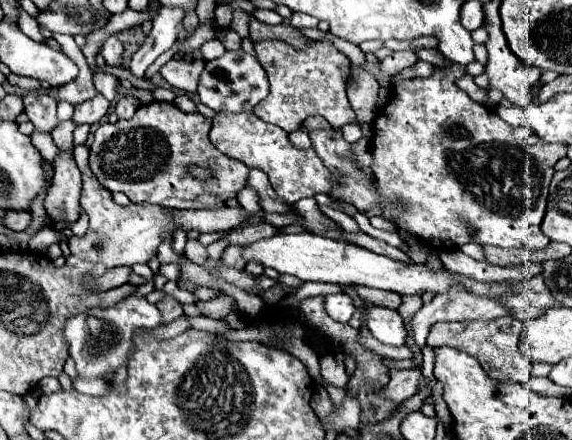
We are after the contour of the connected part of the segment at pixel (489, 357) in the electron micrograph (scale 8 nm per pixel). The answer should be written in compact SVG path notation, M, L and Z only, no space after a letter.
M497 319L497 321L455 321L455 323L435 323L427 337L427 345L431 347L453 347L473 355L485 373L499 383L523 383L531 377L531 363L519 351L519 333L523 331L523 321L513 319Z

